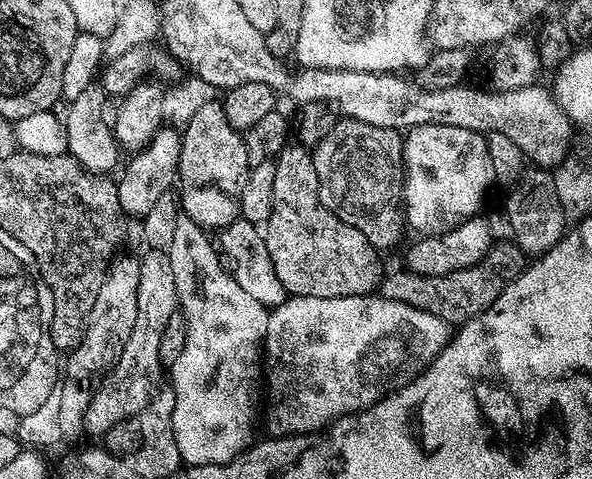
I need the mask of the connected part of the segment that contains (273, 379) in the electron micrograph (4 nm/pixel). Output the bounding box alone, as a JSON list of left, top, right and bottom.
[263,293,449,437]

